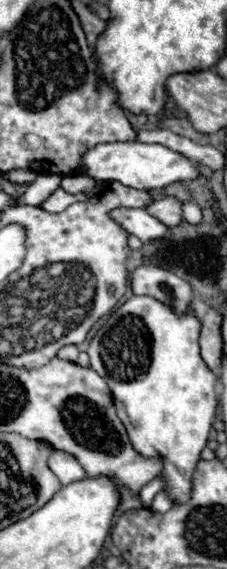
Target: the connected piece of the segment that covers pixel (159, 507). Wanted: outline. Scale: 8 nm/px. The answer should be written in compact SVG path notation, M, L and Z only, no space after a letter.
M162 489L162 491L154 497L154 501L152 501L152 509L156 509L158 513L166 513L170 507L172 507L172 501L168 499L168 493Z

